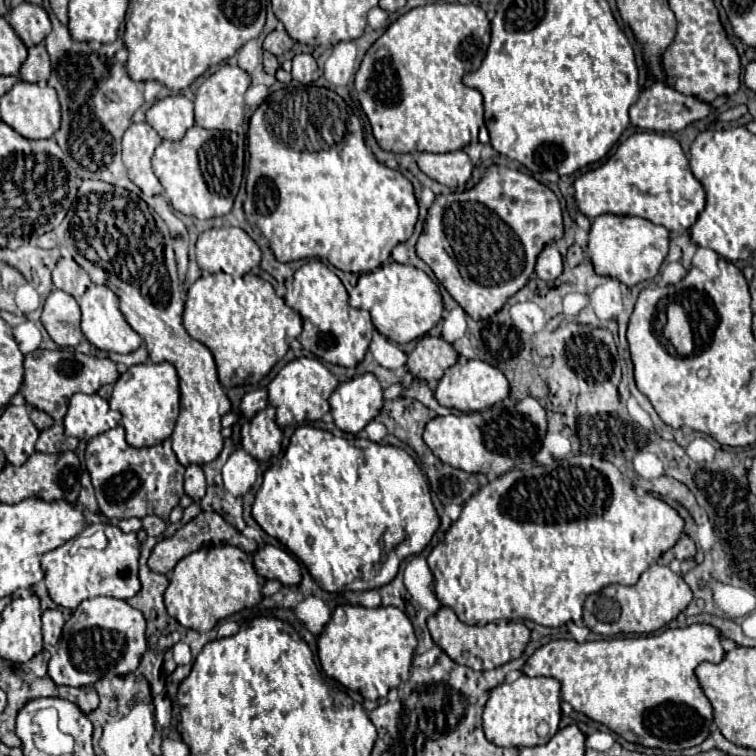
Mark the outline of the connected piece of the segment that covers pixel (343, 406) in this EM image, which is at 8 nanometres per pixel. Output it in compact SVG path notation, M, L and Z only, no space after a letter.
M365 373L337 385L329 397L333 423L345 433L359 433L383 407L383 389L375 375Z

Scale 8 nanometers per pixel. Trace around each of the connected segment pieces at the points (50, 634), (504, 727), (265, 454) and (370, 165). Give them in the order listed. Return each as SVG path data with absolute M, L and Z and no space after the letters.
M47 609L47 611L43 611L41 621L43 621L43 641L47 645L55 645L59 635L61 635L61 629L65 625L61 611L59 609Z
M521 675L517 681L497 685L483 709L483 731L485 737L499 747L535 747L547 739L537 735L537 725L545 721L549 725L549 737L557 733L561 719L561 697L559 681L553 677L527 677Z
M269 405L241 427L241 447L257 461L267 461L281 453L283 433L275 423L275 409Z
M301 85L301 87L285 87L279 91L273 91L251 115L249 119L249 133L247 133L247 149L249 149L249 169L247 169L247 197L245 197L245 217L251 225L259 227L261 233L269 239L271 251L275 253L277 261L289 263L297 259L307 257L319 257L327 259L333 267L341 271L353 271L353 273L367 273L379 267L383 261L389 259L393 247L397 243L403 243L411 237L415 221L417 221L417 199L413 195L413 185L409 179L405 179L399 171L389 169L381 163L377 163L371 153L367 151L363 141L363 127L359 119L353 115L349 105L331 89L327 87L315 87L315 85Z

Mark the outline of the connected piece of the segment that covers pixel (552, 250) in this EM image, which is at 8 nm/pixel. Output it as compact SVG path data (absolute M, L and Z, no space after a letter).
M547 243L543 251L537 255L535 275L543 281L551 281L551 279L557 279L561 271L563 271L563 257L559 255L555 243Z

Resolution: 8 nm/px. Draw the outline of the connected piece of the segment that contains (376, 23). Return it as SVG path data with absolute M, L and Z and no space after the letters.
M379 7L371 9L369 15L367 15L367 25L369 25L371 29L381 29L381 27L385 27L385 25L387 25L387 13L385 13L383 9L379 9Z

